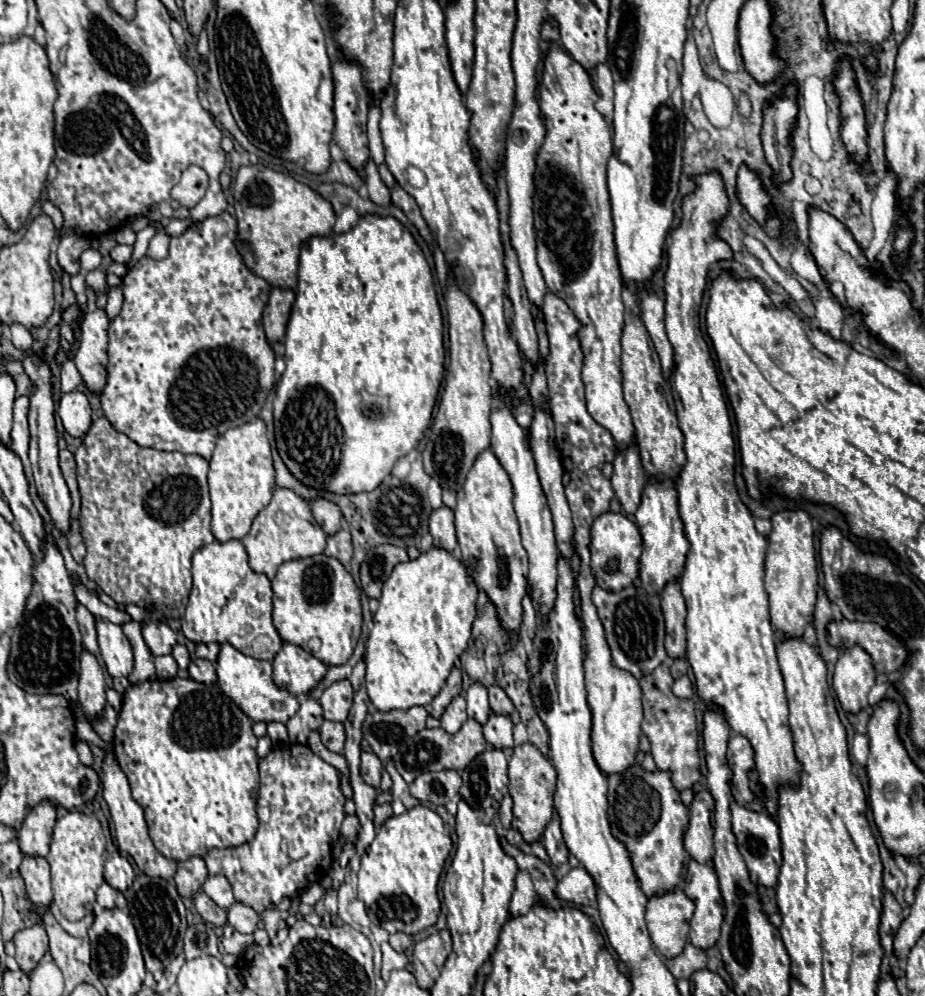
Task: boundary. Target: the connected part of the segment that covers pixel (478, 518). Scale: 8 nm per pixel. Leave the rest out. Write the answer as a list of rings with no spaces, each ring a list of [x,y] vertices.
[[[484,449],[476,457],[464,485],[456,493],[456,499],[458,505],[454,509],[454,525],[462,557],[464,561],[468,557],[478,559],[478,567],[474,571],[478,587],[484,589],[496,605],[502,627],[518,633],[522,623],[522,597],[526,593],[528,579],[528,553],[524,553],[524,545],[520,541],[520,525],[512,505],[512,481],[492,449]]]

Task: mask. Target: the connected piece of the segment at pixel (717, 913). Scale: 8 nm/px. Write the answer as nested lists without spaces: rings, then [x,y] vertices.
[[[692,859],[684,891],[696,905],[690,921],[690,943],[700,949],[710,949],[720,937],[724,917],[724,901],[718,889],[716,871],[710,865]]]

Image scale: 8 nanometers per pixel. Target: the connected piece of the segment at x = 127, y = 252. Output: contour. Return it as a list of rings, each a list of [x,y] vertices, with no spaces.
[[[116,245],[116,247],[110,251],[110,255],[112,255],[114,261],[118,261],[118,263],[126,263],[126,261],[130,261],[132,247],[128,247],[128,245]]]

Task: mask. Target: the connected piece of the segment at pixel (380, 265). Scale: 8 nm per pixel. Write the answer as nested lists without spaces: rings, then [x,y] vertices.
[[[366,213],[358,219],[358,223],[348,231],[340,235],[314,235],[308,241],[302,243],[300,249],[300,267],[298,267],[298,293],[294,301],[292,315],[286,329],[286,371],[282,373],[282,379],[276,385],[276,397],[274,397],[274,427],[276,427],[276,445],[280,451],[282,461],[292,471],[294,477],[298,477],[304,485],[316,487],[316,489],[328,489],[334,493],[360,493],[360,491],[372,491],[380,485],[380,481],[392,471],[394,463],[418,447],[418,441],[422,439],[424,431],[430,425],[436,395],[444,377],[444,345],[442,345],[442,313],[434,289],[434,279],[430,265],[418,245],[418,241],[412,237],[412,233],[394,217],[376,217],[372,213]]]

